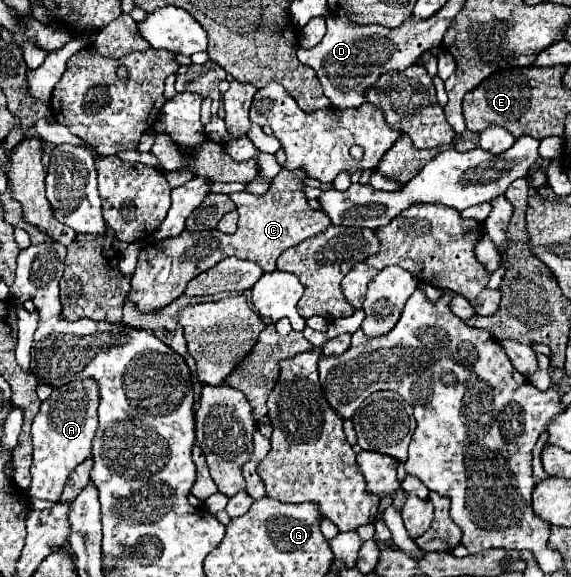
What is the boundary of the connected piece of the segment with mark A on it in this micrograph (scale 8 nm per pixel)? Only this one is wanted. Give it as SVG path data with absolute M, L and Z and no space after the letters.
M92 379L62 385L56 391L52 391L52 395L40 405L40 411L32 423L34 463L32 463L32 487L28 491L32 497L56 503L72 469L92 455L92 439L98 429L96 409L98 409L98 385Z

